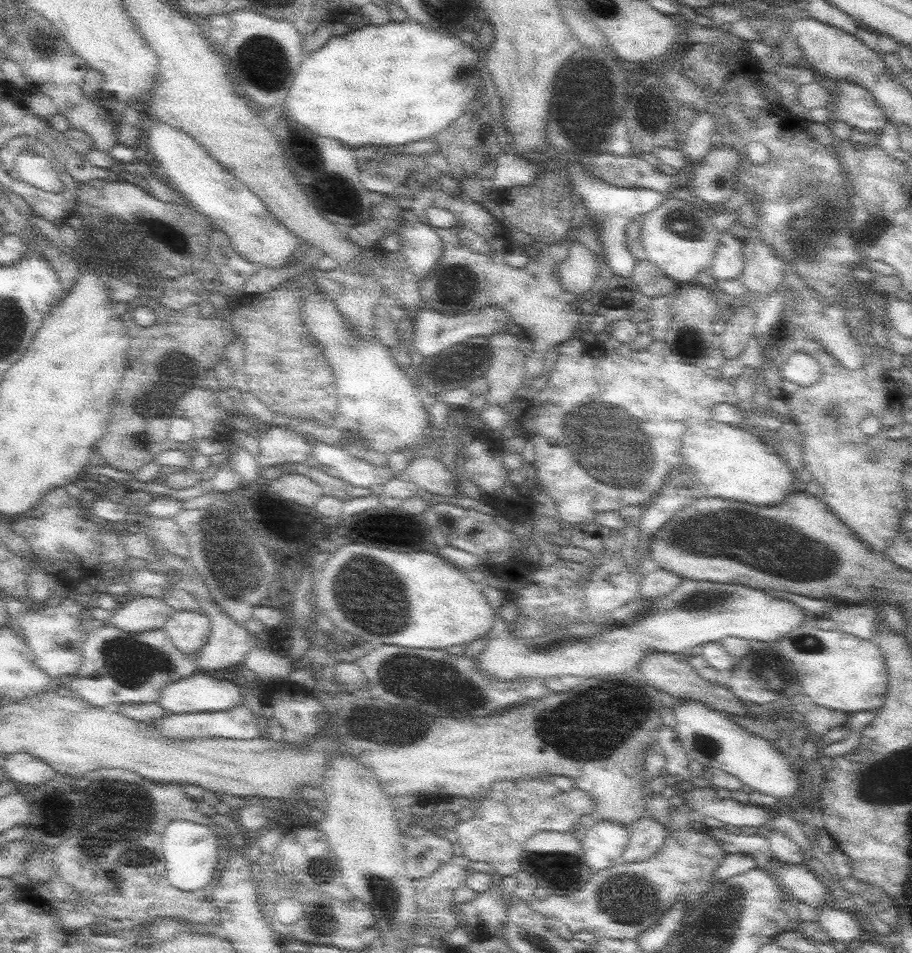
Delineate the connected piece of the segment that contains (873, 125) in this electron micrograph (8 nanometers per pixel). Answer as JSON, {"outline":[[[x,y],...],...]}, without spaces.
{"outline":[[[837,83],[837,86],[838,94],[831,106],[834,109],[832,121],[846,122],[862,133],[882,135],[887,117],[874,95],[868,89],[852,83]]]}

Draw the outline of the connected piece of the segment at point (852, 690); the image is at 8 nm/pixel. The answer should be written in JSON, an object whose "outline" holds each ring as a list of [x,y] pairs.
{"outline":[[[806,624],[791,630],[778,640],[782,654],[789,658],[796,668],[803,694],[808,695],[817,705],[822,705],[842,712],[878,711],[884,706],[888,692],[888,674],[886,674],[885,656],[881,646],[872,640],[862,640],[838,628],[822,630]]]}

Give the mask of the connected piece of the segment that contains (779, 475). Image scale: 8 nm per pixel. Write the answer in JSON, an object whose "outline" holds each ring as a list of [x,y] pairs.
{"outline":[[[721,402],[712,411],[712,418],[716,422],[708,420],[688,428],[682,446],[684,462],[690,466],[690,470],[694,470],[694,474],[698,474],[699,481],[705,486],[706,496],[750,502],[756,506],[776,506],[795,490],[797,474],[789,467],[781,452],[770,450],[756,434],[730,426],[744,420],[736,406]]]}

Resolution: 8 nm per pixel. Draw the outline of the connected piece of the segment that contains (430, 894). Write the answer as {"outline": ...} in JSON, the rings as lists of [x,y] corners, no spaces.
{"outline":[[[465,854],[454,855],[437,872],[415,879],[417,910],[446,910],[446,906],[455,908],[454,892],[466,885],[472,873],[468,867],[470,862]]]}

